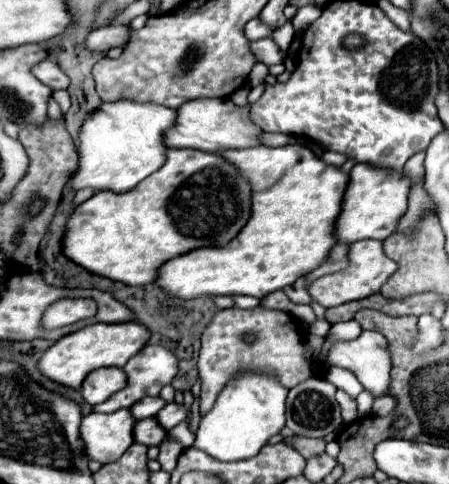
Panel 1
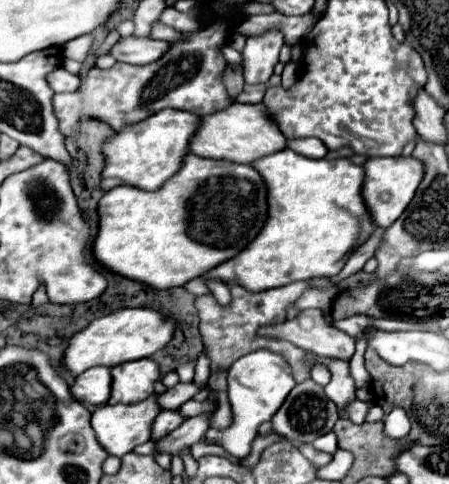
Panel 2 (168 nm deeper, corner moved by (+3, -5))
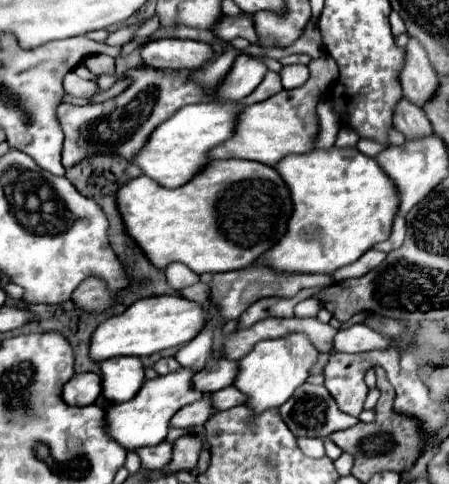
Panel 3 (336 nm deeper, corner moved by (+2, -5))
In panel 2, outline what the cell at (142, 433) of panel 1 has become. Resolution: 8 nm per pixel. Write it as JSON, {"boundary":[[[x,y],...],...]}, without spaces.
{"boundary":[[[161,411],[157,415],[157,419],[153,421],[153,439],[165,437],[173,429],[177,429],[183,421],[185,421],[185,417],[179,411]]]}

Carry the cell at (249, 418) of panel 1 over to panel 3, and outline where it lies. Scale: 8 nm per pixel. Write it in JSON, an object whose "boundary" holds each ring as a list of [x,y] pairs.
{"boundary":[[[296,333],[282,339],[262,341],[238,361],[240,371],[234,379],[234,387],[238,387],[238,391],[248,397],[244,405],[250,407],[256,415],[270,407],[280,407],[308,379],[308,369],[316,363],[316,357],[318,349],[306,339],[306,335]]]}

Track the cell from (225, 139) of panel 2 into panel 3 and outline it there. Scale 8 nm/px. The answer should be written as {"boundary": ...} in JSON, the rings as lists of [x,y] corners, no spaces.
{"boundary":[[[322,55],[314,61],[310,61],[312,65],[312,73],[310,79],[296,89],[290,91],[280,91],[276,95],[272,95],[270,99],[262,101],[262,103],[254,103],[244,107],[242,113],[238,113],[238,121],[234,127],[234,135],[230,139],[226,139],[226,143],[220,143],[218,147],[214,147],[214,151],[210,151],[212,159],[248,159],[248,161],[258,161],[258,163],[266,163],[266,165],[274,165],[278,163],[278,159],[282,159],[284,155],[290,153],[308,153],[312,151],[312,141],[314,135],[318,131],[318,117],[316,117],[316,103],[320,101],[322,91],[326,91],[332,83],[339,77],[339,69],[330,55]]]}

